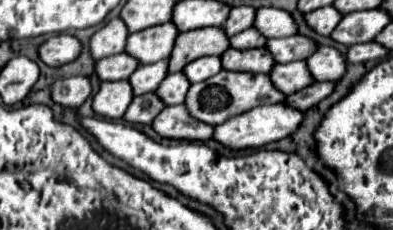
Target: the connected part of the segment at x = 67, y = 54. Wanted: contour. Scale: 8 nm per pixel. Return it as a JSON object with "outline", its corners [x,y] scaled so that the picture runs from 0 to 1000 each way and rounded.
{"outline":[[[145,148],[115,174],[99,200],[99,252],[120,287],[160,287],[170,270],[186,270],[206,226],[206,191],[191,157],[176,148]]]}

